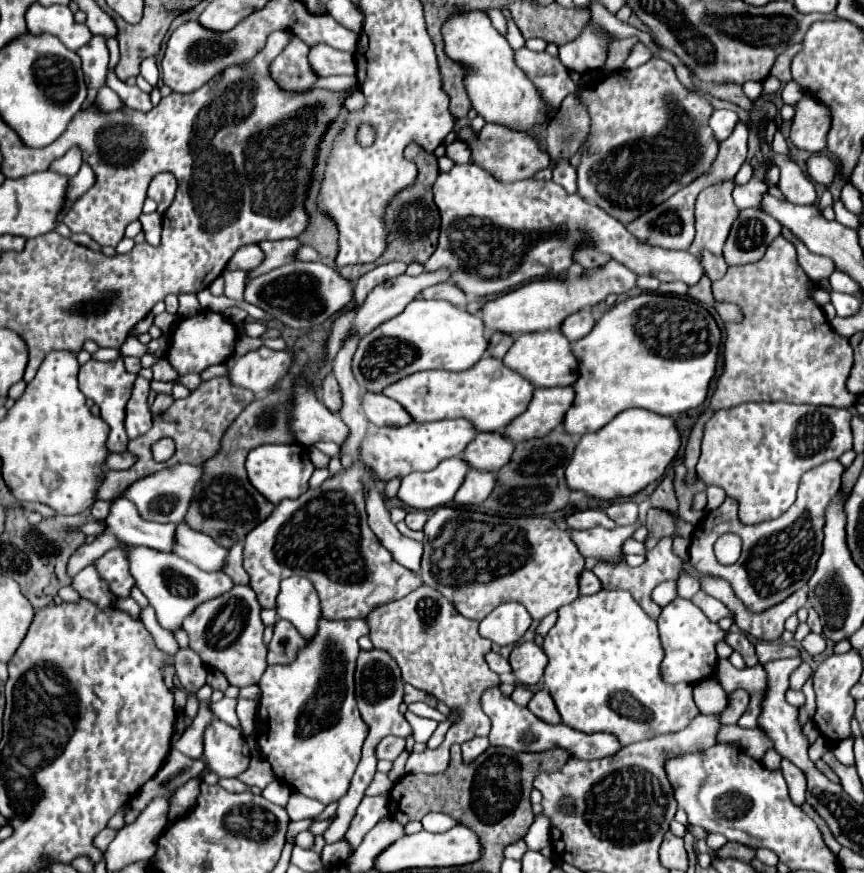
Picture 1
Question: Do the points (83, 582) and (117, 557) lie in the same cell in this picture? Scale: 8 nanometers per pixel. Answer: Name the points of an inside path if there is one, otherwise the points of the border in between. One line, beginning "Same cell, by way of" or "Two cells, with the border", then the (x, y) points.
Two cells, with the border (92, 565), (97, 569), (99, 576), (101, 576), (101, 578), (107, 583), (107, 586), (109, 587), (109, 590), (114, 594), (115, 599)

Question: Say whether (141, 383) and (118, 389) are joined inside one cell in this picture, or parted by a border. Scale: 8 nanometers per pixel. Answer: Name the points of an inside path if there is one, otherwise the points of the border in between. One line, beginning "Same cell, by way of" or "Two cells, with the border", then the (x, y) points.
Two cells, with the border (130, 440), (130, 438), (127, 436), (124, 425), (125, 410), (127, 402), (131, 397), (133, 386), (135, 385), (135, 380), (137, 380), (138, 375)

